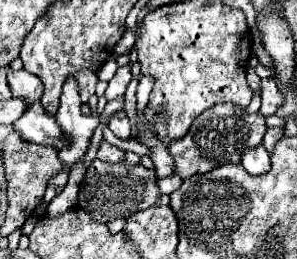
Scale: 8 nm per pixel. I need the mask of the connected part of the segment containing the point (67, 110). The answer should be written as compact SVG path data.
M67 77L61 93L61 105L57 111L57 121L69 139L69 147L59 151L59 159L67 165L73 165L83 159L85 151L89 149L91 135L99 123L99 117L85 117L81 113L81 99L79 99L79 85L75 77Z

